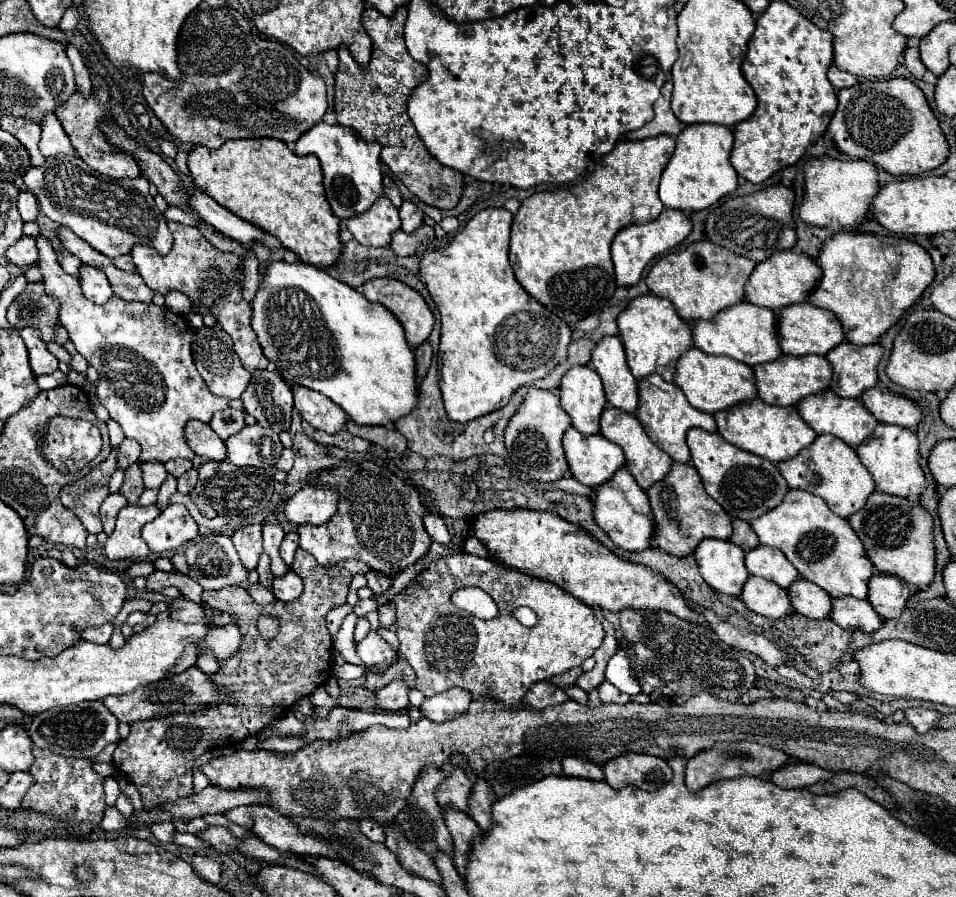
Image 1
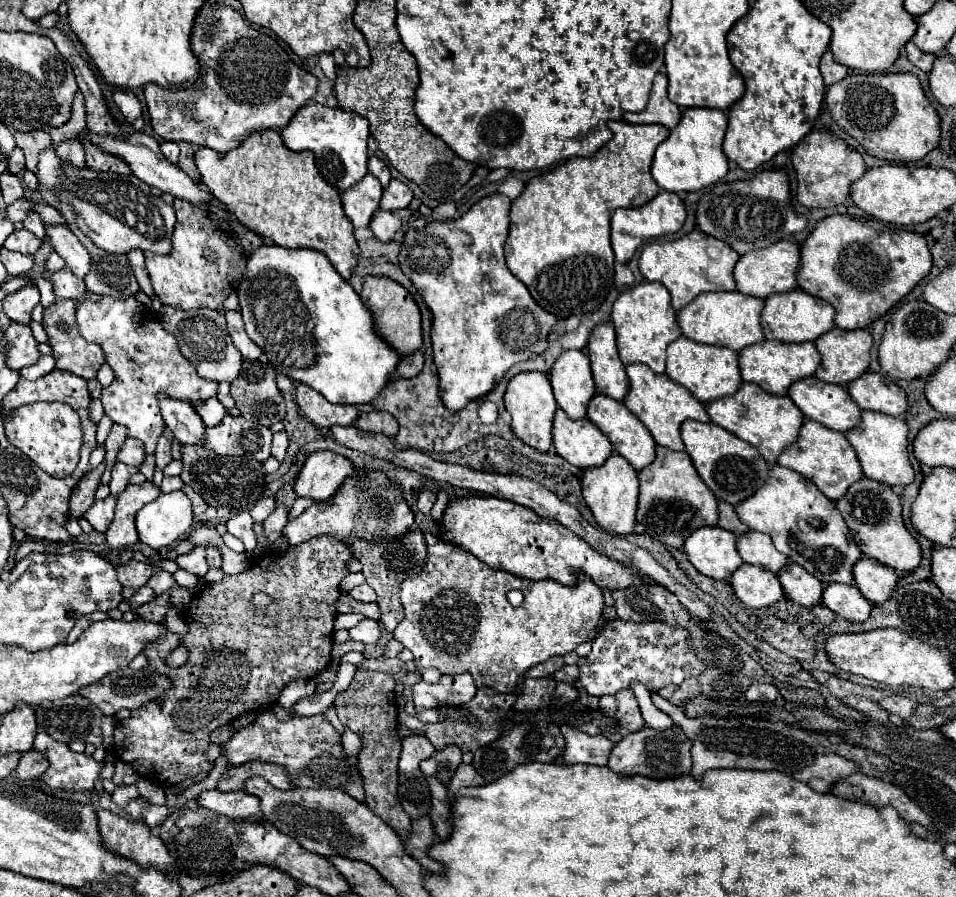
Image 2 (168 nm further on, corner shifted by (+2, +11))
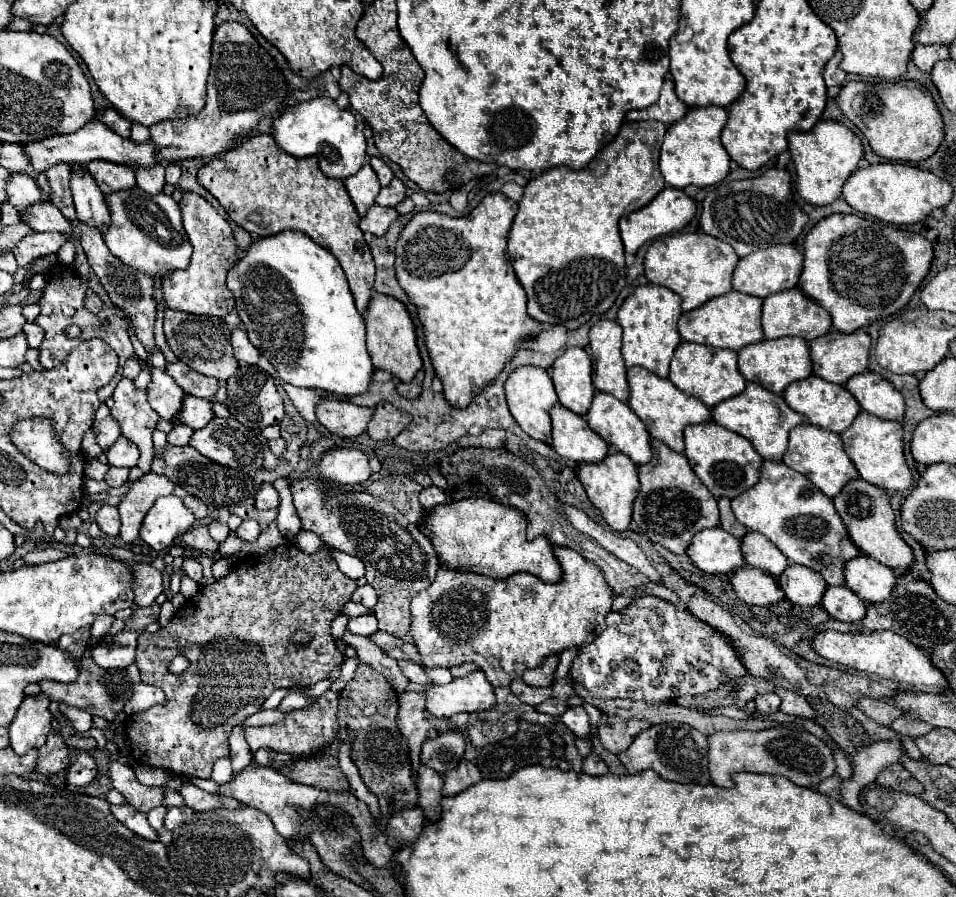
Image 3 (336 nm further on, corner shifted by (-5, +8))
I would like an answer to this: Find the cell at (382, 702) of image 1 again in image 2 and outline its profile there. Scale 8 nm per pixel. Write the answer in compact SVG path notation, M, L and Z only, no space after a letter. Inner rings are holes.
M359 669L349 685L347 691L339 693L335 699L335 709L339 721L347 725L353 733L361 737L361 751L359 751L359 769L363 775L365 787L365 803L367 807L381 817L389 827L401 835L401 839L409 839L411 835L411 819L405 815L397 801L397 763L401 755L401 741L391 735L391 729L397 725L397 707L395 707L395 681L389 673L379 671L363 671Z

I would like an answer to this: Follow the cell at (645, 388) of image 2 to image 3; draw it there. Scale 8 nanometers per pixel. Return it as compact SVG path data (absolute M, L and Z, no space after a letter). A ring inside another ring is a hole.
M642 366L628 368L628 386L630 386L630 398L628 406L638 414L638 418L646 424L646 430L652 438L662 440L666 446L670 446L674 452L684 450L684 428L688 424L702 424L708 422L710 410L692 396L686 396L680 392L668 378L658 378L650 370L644 370Z

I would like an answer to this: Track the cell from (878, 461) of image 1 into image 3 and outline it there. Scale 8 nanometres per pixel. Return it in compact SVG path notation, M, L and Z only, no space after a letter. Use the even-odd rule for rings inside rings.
M860 412L856 420L852 422L852 426L840 434L840 438L842 438L848 458L856 466L862 480L886 492L908 490L912 486L912 474L902 450L902 426L898 422L882 420L868 412Z

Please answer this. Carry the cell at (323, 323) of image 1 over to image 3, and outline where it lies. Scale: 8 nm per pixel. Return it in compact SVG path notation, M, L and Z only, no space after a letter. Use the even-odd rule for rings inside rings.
M282 230L274 236L252 242L246 254L232 266L226 280L234 294L236 312L248 332L250 342L270 360L278 376L298 388L314 388L336 392L340 396L356 396L368 390L374 366L366 350L364 318L356 310L352 292L338 260L310 236L296 230Z

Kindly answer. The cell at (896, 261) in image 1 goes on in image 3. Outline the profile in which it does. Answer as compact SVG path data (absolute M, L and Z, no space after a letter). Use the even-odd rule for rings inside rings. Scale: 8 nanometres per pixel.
M830 214L822 218L804 240L804 270L800 274L798 288L828 310L836 330L850 334L858 328L870 326L878 318L888 318L902 310L928 274L932 256L930 240L916 232L900 230L860 214Z

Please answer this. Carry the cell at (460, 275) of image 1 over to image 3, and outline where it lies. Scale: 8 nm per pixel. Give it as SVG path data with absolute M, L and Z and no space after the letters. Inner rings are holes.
M494 192L486 194L468 216L450 218L440 212L416 212L402 228L396 242L396 278L418 310L434 372L444 386L444 398L454 408L466 408L468 396L472 396L476 388L492 382L502 372L504 364L510 362L518 350L518 342L534 338L542 330L542 324L526 312L526 292L520 286L506 252L506 238L516 210L518 204L514 200L502 192Z

